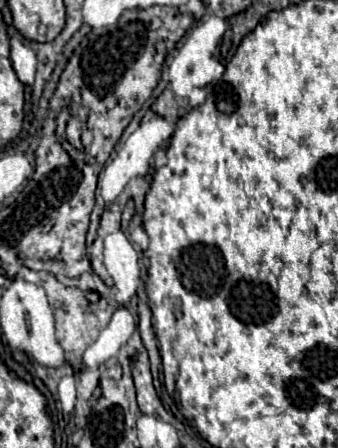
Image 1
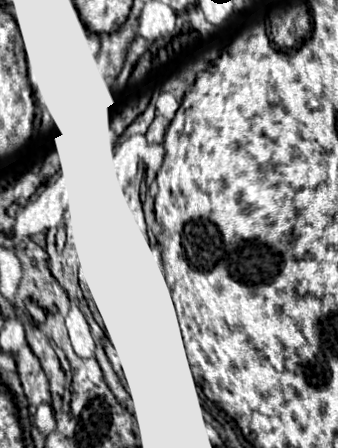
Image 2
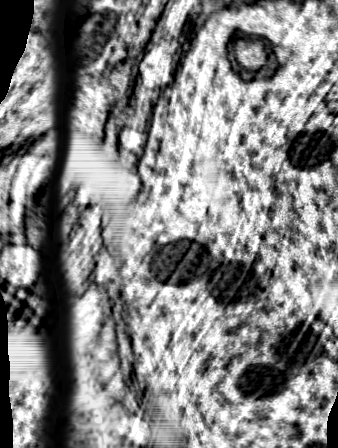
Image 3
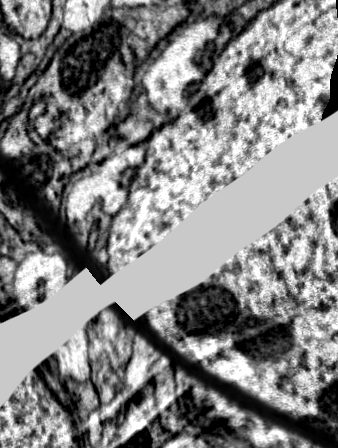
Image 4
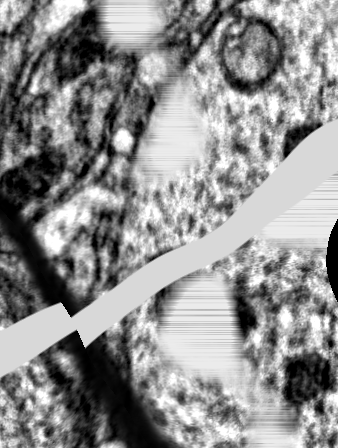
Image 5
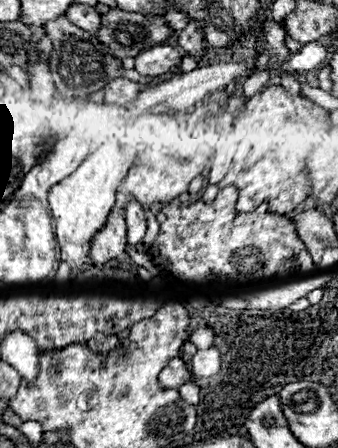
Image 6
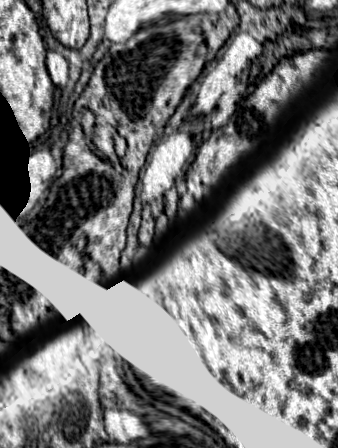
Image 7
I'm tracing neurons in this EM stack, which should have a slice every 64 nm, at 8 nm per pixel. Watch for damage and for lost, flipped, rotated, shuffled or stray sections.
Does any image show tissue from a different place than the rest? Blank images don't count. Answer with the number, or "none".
6

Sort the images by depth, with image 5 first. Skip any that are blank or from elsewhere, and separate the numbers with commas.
5, 2, 3, 4, 1, 7

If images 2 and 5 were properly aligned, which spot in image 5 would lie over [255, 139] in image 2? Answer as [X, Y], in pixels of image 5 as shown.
[214, 181]

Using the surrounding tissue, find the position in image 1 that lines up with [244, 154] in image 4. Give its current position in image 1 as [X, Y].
[264, 152]

